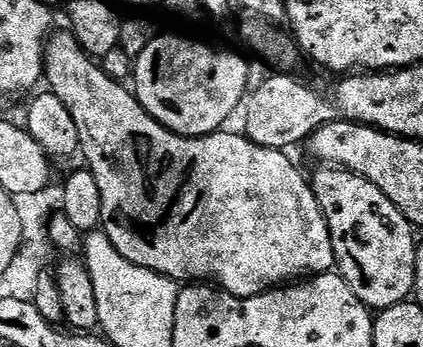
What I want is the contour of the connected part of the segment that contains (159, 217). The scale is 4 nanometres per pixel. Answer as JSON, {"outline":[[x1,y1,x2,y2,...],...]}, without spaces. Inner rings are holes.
{"outline":[[71,35,53,36,44,46,43,80,46,85,48,81,47,88,54,95,58,95,58,99,62,99,66,106,66,111,70,111,70,116,78,127,80,153,88,160,85,161,86,168,94,175,94,179,98,179,98,191,102,191,102,232,110,239,110,243,114,243,121,255,130,259,130,263,146,267,177,283,211,283,236,297,253,297,297,279,308,279,317,273,333,272,336,256,330,239,328,220,318,207,318,199,314,195,309,178,300,174,299,167,288,158,287,152,258,147,247,135,240,134,239,137,236,133,228,133,229,131,207,133,205,137,181,137,179,133,172,133,145,111,129,86,127,89,126,86,112,81,111,75,103,73,96,65,99,64,80,48,80,44]]}

